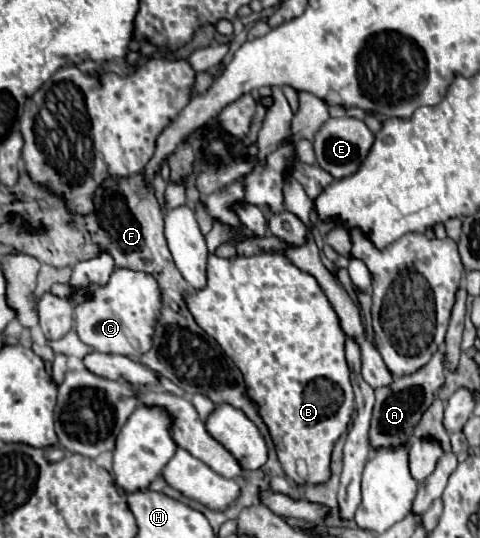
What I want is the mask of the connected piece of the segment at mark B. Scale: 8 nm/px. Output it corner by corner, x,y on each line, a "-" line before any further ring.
282,252
234,258
210,254
206,278
206,286
186,292
184,302
196,324
220,344
224,354
242,372
246,396
256,404
270,432
284,474
294,484
328,482
332,448
340,434
346,432
354,410
350,368
344,358
346,334
338,326
338,314
334,314
316,278
298,270

